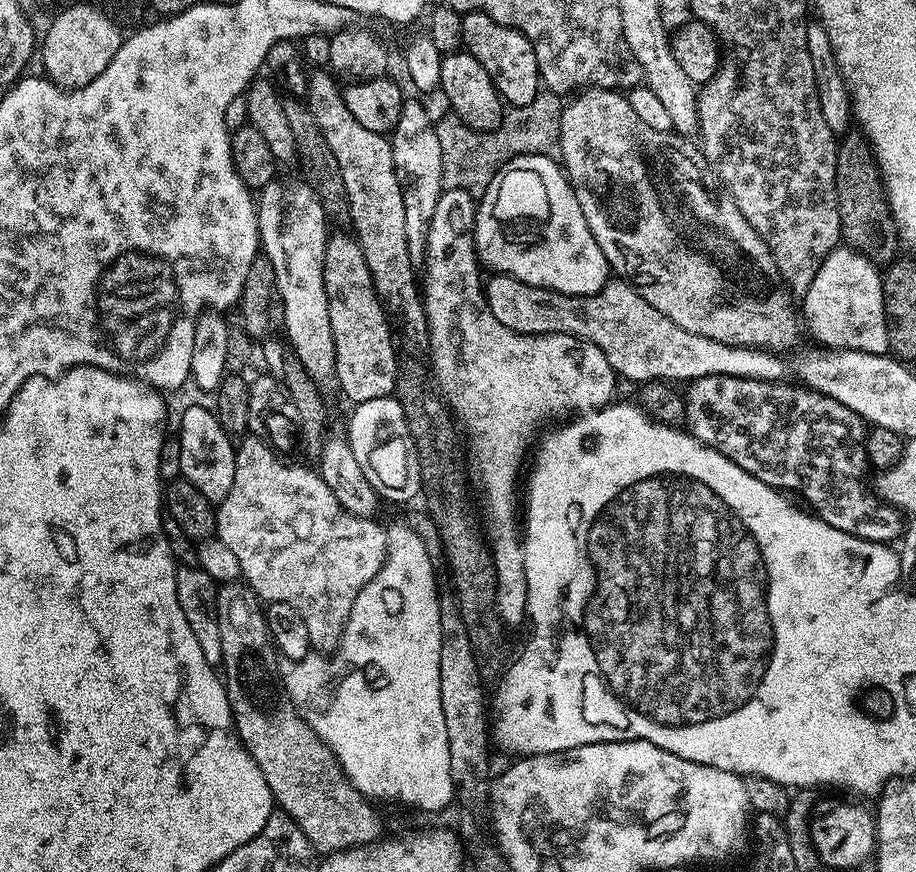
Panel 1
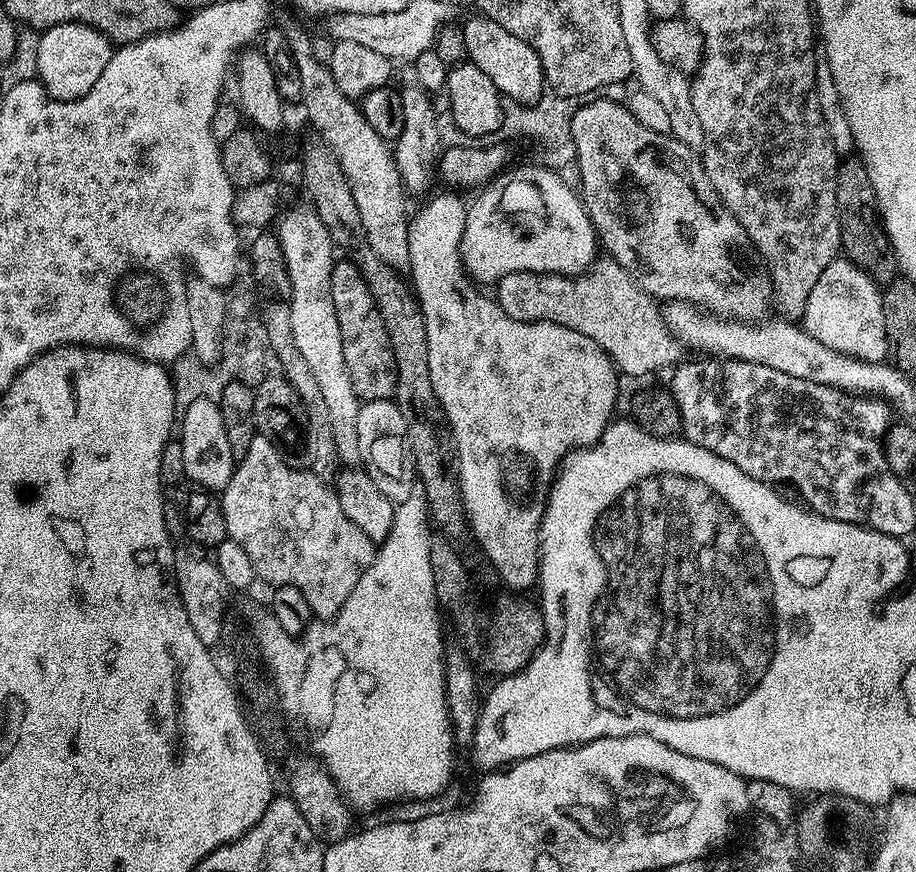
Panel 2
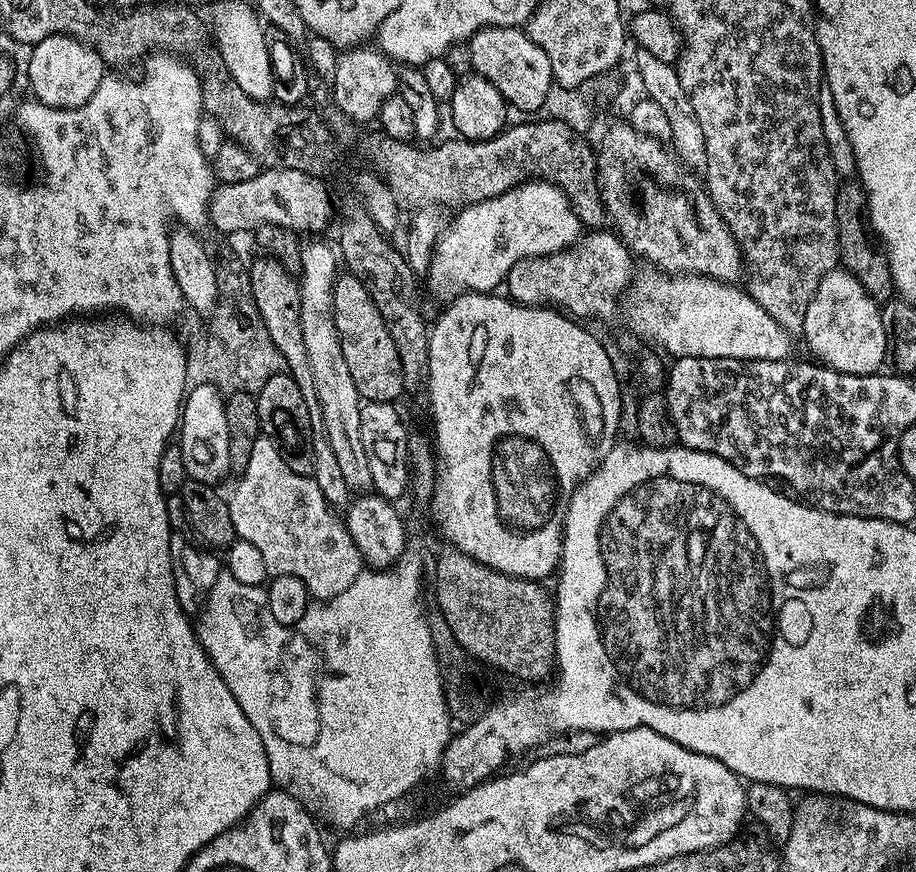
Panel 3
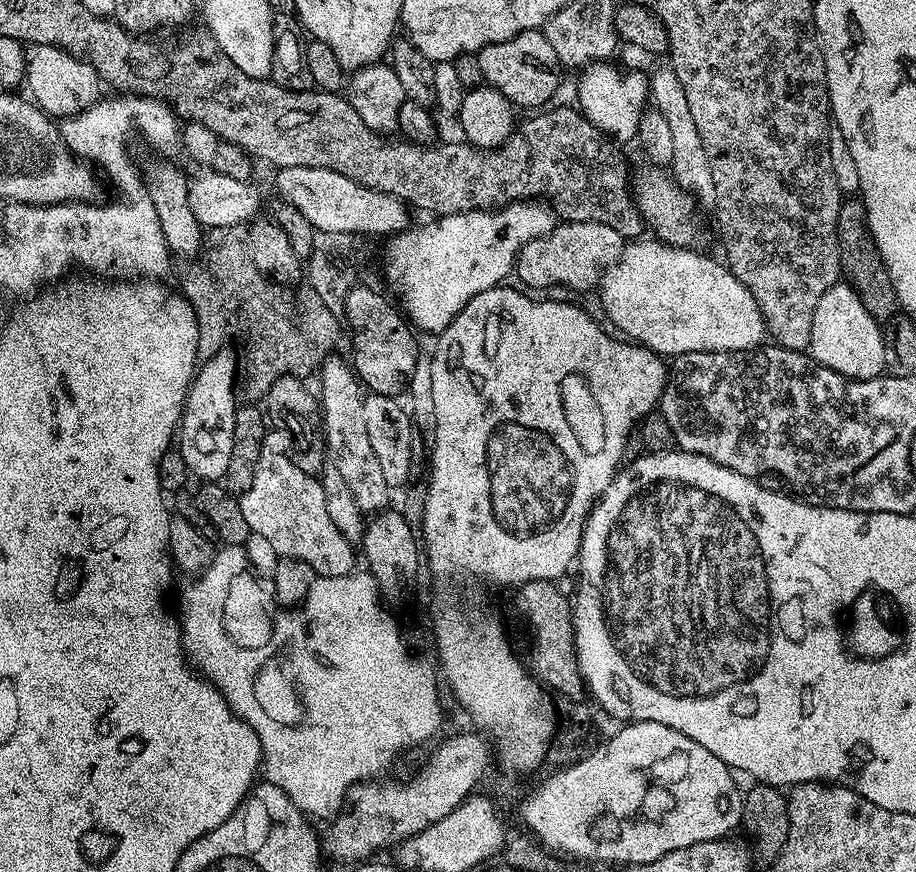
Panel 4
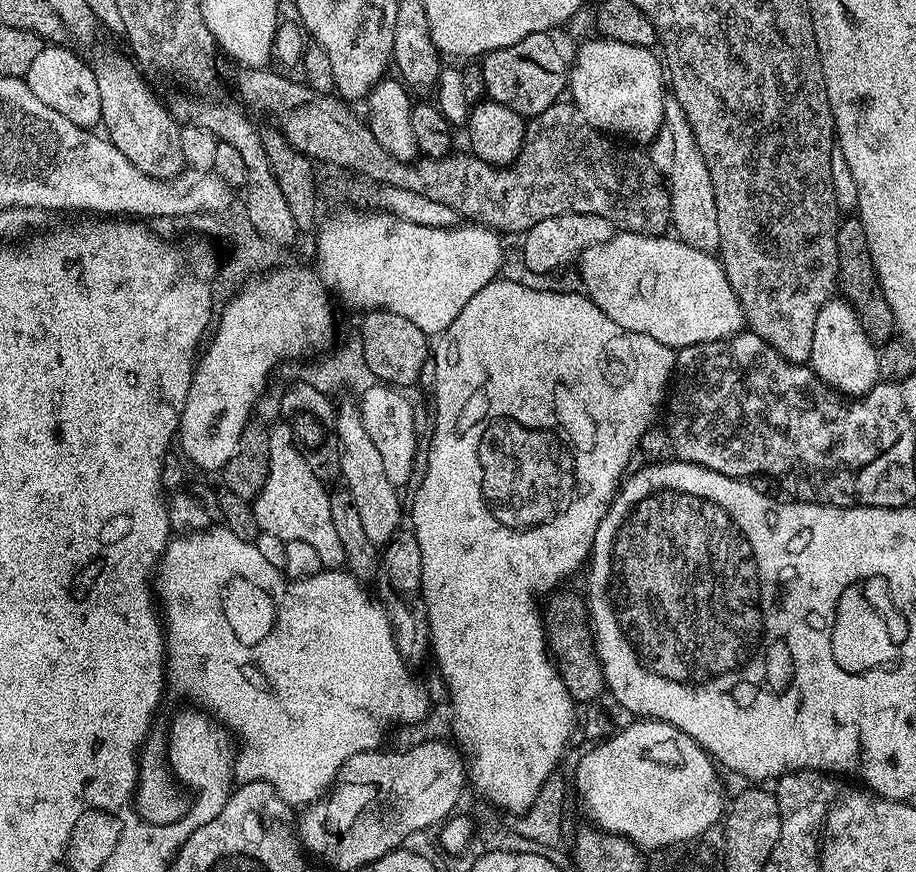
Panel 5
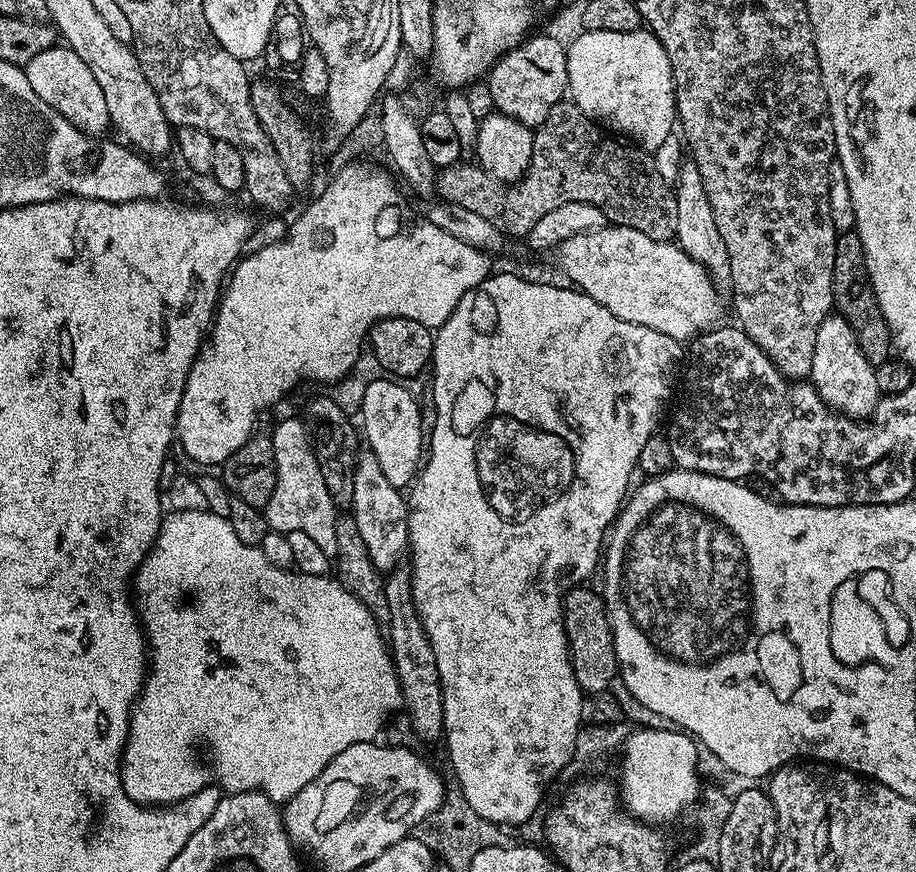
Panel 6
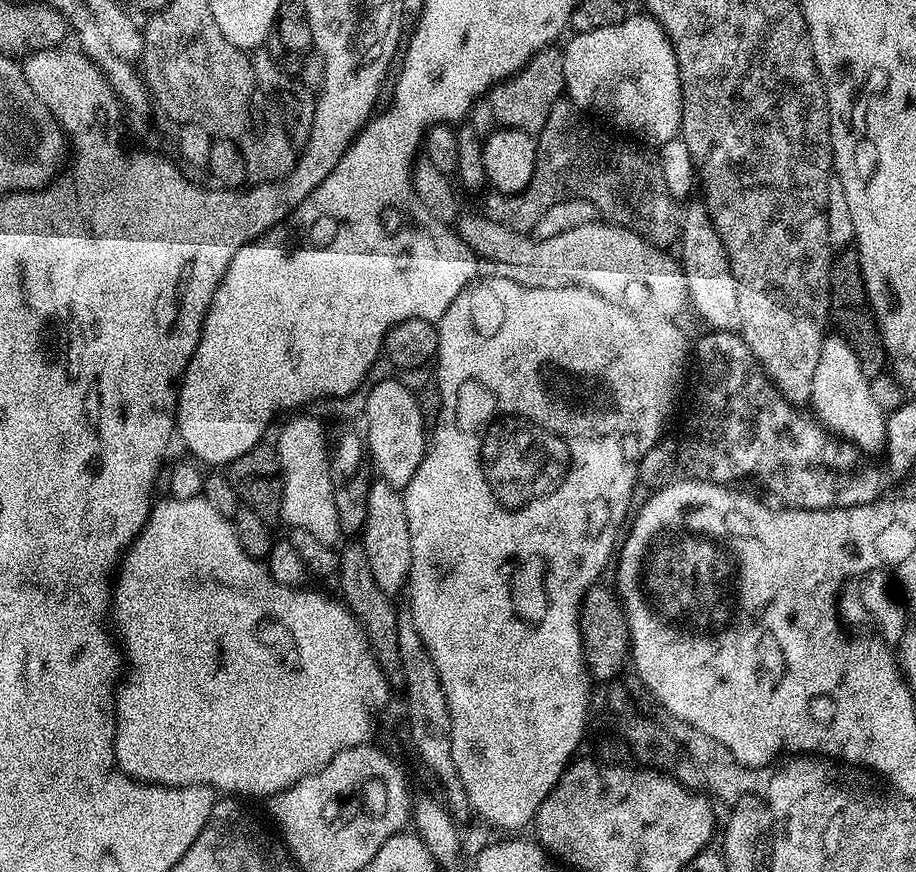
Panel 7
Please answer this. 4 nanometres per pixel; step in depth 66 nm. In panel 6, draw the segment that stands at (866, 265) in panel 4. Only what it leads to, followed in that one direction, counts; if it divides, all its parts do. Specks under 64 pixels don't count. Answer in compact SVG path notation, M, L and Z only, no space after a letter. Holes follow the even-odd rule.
M855 230L841 232L836 237L832 302L835 311L843 316L846 322L850 322L850 326L856 331L856 341L862 354L866 354L866 362L870 362L873 366L888 362L894 352L892 331L889 330L888 323L880 312L878 298L874 294L866 270L866 254L862 250L862 238Z

